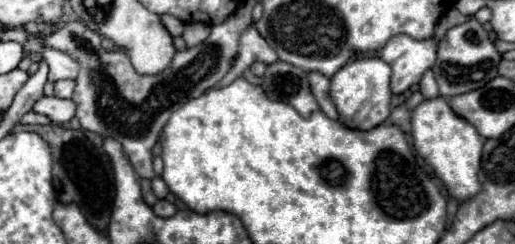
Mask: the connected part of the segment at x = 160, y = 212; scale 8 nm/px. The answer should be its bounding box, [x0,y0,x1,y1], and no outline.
[153,200,175,218]

